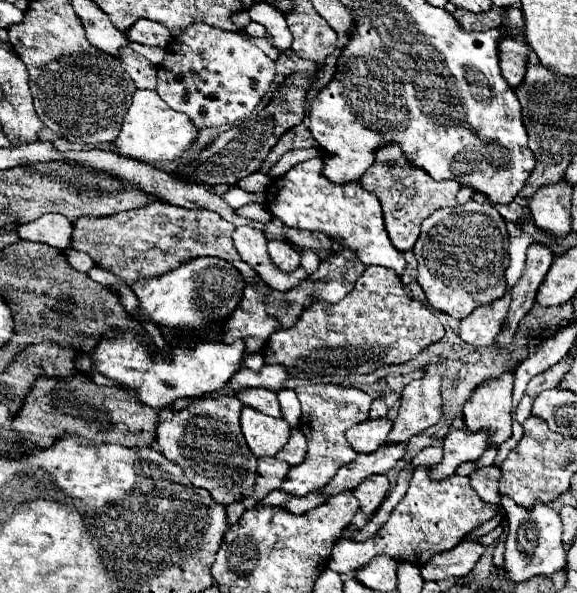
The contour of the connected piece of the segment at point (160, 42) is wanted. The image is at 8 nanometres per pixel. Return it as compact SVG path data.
M137 20L129 32L125 30L125 36L129 42L139 42L147 46L167 46L171 42L171 34L165 26L153 22L153 20Z

